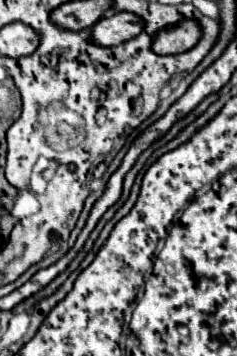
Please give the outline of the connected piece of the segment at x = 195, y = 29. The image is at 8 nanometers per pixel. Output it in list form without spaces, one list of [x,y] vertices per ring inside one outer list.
[[[186,19],[160,31],[156,35],[152,51],[156,51],[158,55],[178,55],[190,51],[200,41],[200,37],[202,37],[200,23],[196,19]]]

